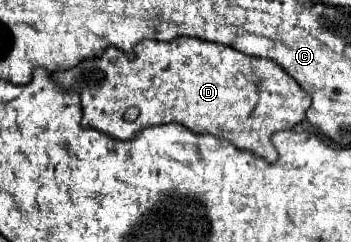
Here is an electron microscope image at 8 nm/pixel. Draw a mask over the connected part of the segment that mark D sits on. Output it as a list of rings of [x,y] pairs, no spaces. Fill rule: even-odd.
[[[176,37],[168,43],[164,41],[140,41],[132,47],[134,57],[128,53],[108,49],[100,59],[80,63],[68,71],[56,73],[54,79],[74,89],[78,87],[82,93],[82,109],[84,109],[84,127],[94,127],[102,133],[130,139],[146,125],[162,125],[162,123],[182,123],[194,133],[212,133],[224,141],[234,143],[240,149],[248,149],[268,163],[274,163],[278,157],[276,147],[270,137],[278,131],[292,129],[294,125],[306,119],[306,111],[310,107],[310,95],[272,59],[250,57],[234,51],[228,45],[218,45],[210,41],[202,41],[198,37]],[[130,107],[140,109],[140,117],[136,121],[126,121],[124,113]]]

